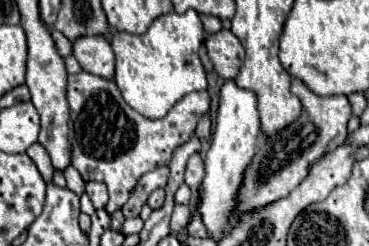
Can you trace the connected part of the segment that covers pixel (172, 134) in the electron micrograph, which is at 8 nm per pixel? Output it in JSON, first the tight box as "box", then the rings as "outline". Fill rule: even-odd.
{"box":[67,71,209,215],"outline":[[[85,71],[69,75],[67,101],[71,109],[71,165],[79,171],[83,181],[103,181],[107,185],[109,203],[105,205],[105,211],[109,215],[113,215],[127,203],[133,187],[143,173],[171,161],[171,153],[195,133],[199,117],[209,111],[209,93],[197,91],[177,101],[171,107],[169,115],[165,115],[163,119],[151,121],[125,103],[113,81],[101,79]]]}

